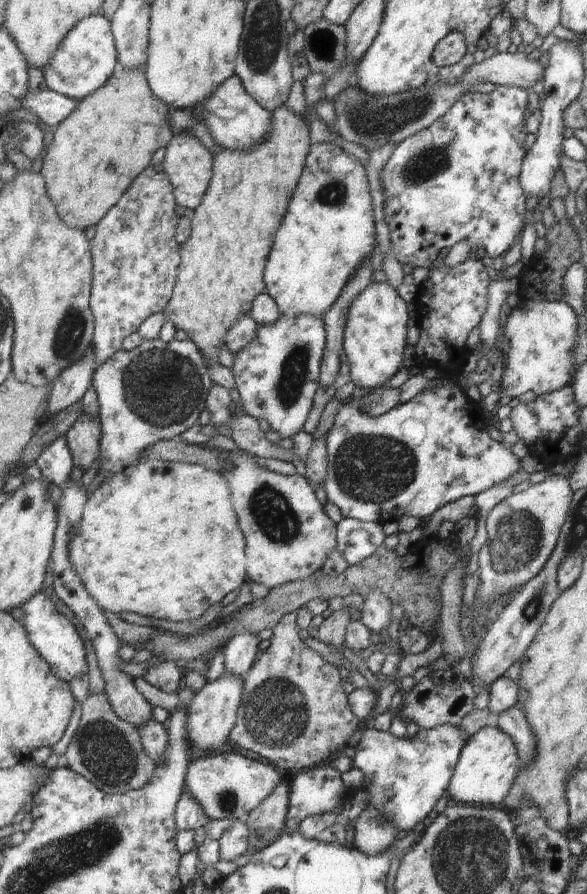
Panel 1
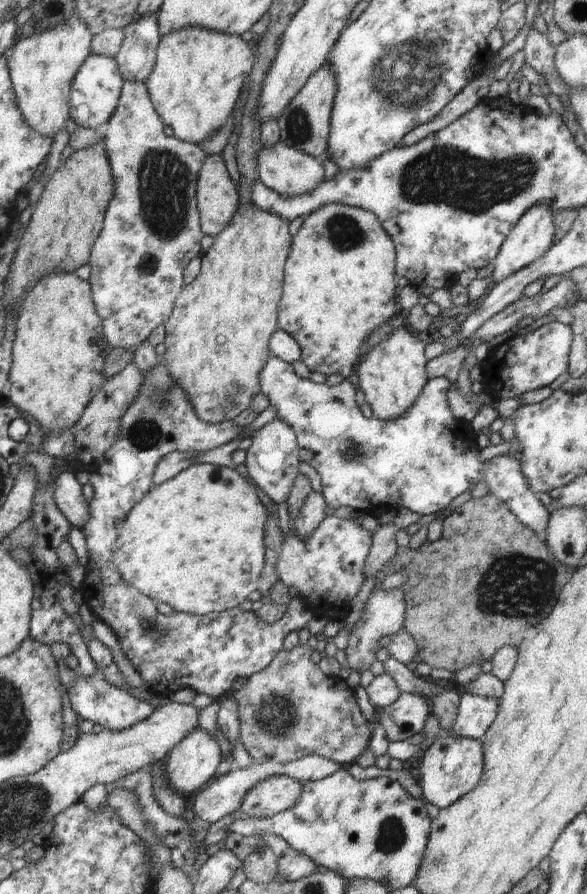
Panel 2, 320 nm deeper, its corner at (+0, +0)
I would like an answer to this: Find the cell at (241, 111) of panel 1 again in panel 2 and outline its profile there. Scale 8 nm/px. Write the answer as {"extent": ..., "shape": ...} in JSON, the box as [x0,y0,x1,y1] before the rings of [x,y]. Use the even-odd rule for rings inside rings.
{"extent":[256,141,326,196],"shape":[[[281,141],[276,142],[272,148],[264,148],[260,144],[256,166],[258,166],[258,176],[262,184],[280,196],[306,194],[306,192],[318,188],[326,176],[322,159],[310,157],[308,154],[286,146]]]}

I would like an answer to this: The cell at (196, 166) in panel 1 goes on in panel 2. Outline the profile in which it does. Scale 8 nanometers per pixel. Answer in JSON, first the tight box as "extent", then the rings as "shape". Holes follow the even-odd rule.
{"extent":[196,154,239,236],"shape":[[[222,154],[208,155],[196,180],[199,224],[203,235],[218,236],[234,217],[239,195]]]}

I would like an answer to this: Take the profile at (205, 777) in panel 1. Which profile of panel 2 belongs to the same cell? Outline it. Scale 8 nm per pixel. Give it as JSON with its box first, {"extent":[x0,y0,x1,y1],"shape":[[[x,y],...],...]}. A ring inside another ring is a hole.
{"extent":[240,776,301,818],"shape":[[[270,776],[250,788],[240,809],[250,817],[268,818],[292,808],[300,798],[301,783],[288,776]]]}

